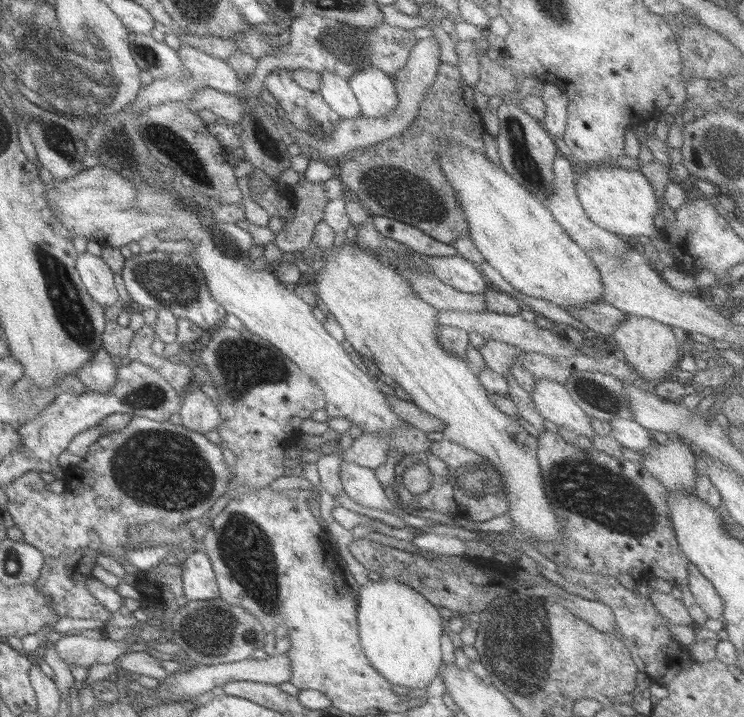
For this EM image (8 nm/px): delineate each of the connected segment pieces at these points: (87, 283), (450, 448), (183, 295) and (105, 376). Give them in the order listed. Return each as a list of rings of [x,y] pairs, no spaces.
[[[82,253],[76,256],[75,270],[87,294],[99,306],[106,307],[118,303],[117,293],[113,285],[113,272],[101,260],[101,257]]]
[[[445,439],[431,442],[428,452],[447,466],[447,481],[452,489],[458,516],[477,523],[507,513],[507,502],[503,500],[503,484],[499,480],[499,474],[495,472],[495,468],[491,468],[491,464],[487,464],[487,460]]]
[[[153,250],[148,253],[131,254],[124,259],[120,276],[130,301],[137,302],[143,309],[157,311],[165,308],[176,319],[186,318],[199,328],[208,331],[220,326],[223,322],[225,309],[211,298],[201,278],[199,267],[187,253]]]
[[[99,347],[90,359],[74,372],[74,375],[88,392],[102,393],[113,386],[116,366],[111,360],[111,355]]]

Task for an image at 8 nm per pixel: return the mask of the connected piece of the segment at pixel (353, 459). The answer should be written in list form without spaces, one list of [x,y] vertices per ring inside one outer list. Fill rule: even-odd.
[[[361,434],[341,455],[344,462],[374,471],[387,459],[387,434]]]

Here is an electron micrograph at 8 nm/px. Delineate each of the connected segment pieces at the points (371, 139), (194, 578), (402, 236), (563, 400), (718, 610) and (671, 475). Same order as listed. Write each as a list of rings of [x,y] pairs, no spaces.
[[[433,37],[417,39],[415,45],[411,47],[408,52],[408,57],[403,65],[403,68],[396,70],[390,77],[393,81],[393,88],[395,88],[395,108],[386,116],[377,118],[363,117],[339,119],[339,122],[334,126],[333,132],[324,140],[313,140],[310,134],[297,130],[294,126],[289,124],[287,119],[279,118],[285,126],[288,136],[296,143],[305,142],[307,146],[315,149],[325,159],[344,159],[356,149],[362,150],[366,146],[377,144],[382,140],[391,138],[403,132],[410,124],[411,121],[417,116],[419,110],[419,102],[423,98],[427,88],[432,85],[436,77],[436,70],[440,65],[438,59],[438,44]]]
[[[203,550],[193,551],[181,563],[181,590],[187,601],[218,598],[210,560]]]
[[[372,216],[371,222],[377,233],[385,238],[390,238],[399,246],[405,246],[411,249],[418,255],[425,256],[455,256],[457,251],[451,248],[450,244],[442,244],[429,238],[427,234],[423,234],[417,228],[409,226],[408,224],[393,220],[390,216]]]
[[[540,378],[534,380],[532,391],[528,394],[535,410],[543,419],[553,422],[556,427],[571,430],[575,435],[585,437],[589,441],[595,437],[591,418],[571,400],[562,384]]]
[[[689,562],[686,564],[686,571],[686,586],[692,599],[695,599],[706,618],[721,620],[723,605],[711,584]]]
[[[671,437],[671,442],[665,446],[651,444],[639,455],[643,456],[639,464],[668,492],[693,494],[694,463],[698,454],[679,437]]]

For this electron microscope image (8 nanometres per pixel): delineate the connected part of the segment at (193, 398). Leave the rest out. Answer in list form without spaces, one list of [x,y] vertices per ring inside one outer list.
[[[192,385],[181,397],[178,410],[181,426],[189,432],[204,434],[215,430],[219,422],[219,413],[216,404],[209,399],[199,388]]]

